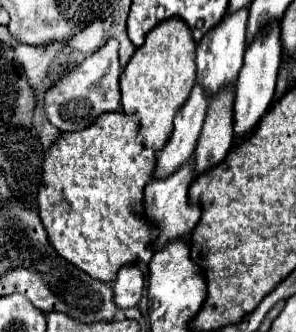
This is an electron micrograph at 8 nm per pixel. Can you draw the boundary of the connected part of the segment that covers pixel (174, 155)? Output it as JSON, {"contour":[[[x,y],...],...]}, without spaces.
{"contour":[[[196,84],[190,92],[190,98],[182,104],[182,108],[174,116],[174,132],[158,154],[154,172],[156,178],[170,176],[194,154],[206,112],[208,112],[206,90],[200,84]]]}

